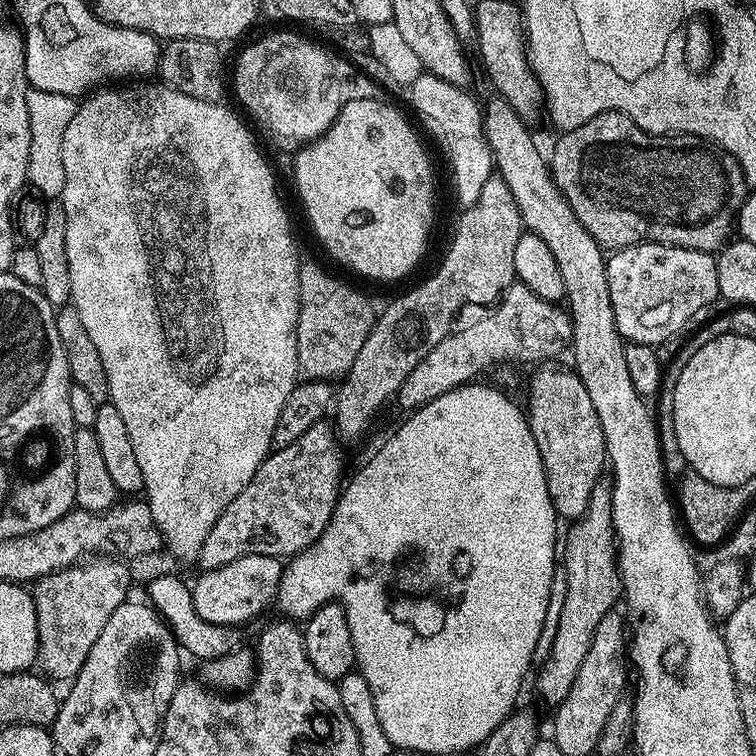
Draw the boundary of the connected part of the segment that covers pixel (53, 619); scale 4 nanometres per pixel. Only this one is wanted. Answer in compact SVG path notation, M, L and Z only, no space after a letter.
M96 560L89 568L76 567L65 567L55 577L56 584L44 584L40 592L31 593L37 622L35 663L53 681L68 682L78 675L110 614L129 599L128 568L122 561Z

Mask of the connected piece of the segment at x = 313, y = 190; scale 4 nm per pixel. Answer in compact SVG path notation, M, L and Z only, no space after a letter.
M359 100L346 102L338 114L338 118L321 136L311 142L305 143L301 152L295 153L296 179L294 187L304 203L304 212L308 215L308 224L312 227L314 235L320 239L320 244L340 264L345 264L352 272L360 276L369 276L372 280L400 280L408 276L416 268L416 263L424 256L428 248L428 235L432 232L432 164L428 161L428 152L420 141L418 133L412 129L412 124L395 108L383 100Z

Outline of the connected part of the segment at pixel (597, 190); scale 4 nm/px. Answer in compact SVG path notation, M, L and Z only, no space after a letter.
M603 112L594 118L590 118L582 126L567 129L561 136L564 137L552 148L550 173L577 218L584 223L593 236L604 238L607 232L628 231L636 235L633 237L643 238L645 241L654 244L672 244L676 248L689 248L690 250L711 253L723 249L729 243L730 237L733 235L731 232L734 232L734 225L740 215L740 208L744 205L744 199L747 198L750 191L750 185L744 179L744 168L734 159L730 152L716 147L715 144L707 140L700 139L699 136L685 136L683 134L655 136L653 132L642 130L629 116L623 116L621 112Z

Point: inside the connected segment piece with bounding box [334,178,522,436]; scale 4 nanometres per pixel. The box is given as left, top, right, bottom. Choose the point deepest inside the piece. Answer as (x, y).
(479, 266)

